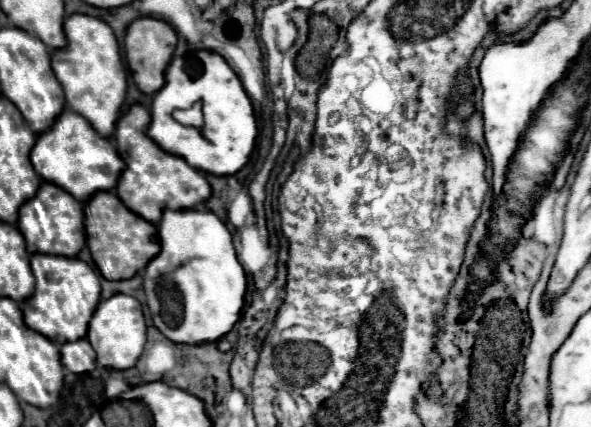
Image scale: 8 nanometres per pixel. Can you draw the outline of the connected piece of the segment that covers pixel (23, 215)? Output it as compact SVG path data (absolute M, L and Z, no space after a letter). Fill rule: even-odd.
M44 181L38 193L28 199L18 211L18 229L26 239L28 253L58 253L64 257L76 257L86 243L82 203L70 197L62 187Z

